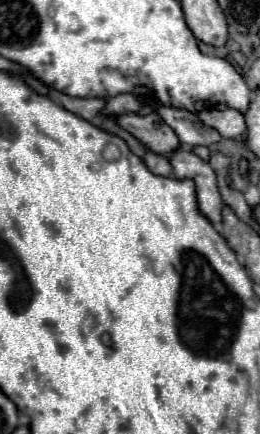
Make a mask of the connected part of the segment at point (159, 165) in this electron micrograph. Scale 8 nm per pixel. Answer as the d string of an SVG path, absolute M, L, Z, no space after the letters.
M147 151L145 157L143 157L143 163L145 163L145 165L149 167L149 171L155 173L155 175L163 175L163 177L171 177L171 175L173 175L171 163L169 163L165 157L157 155L157 153Z

